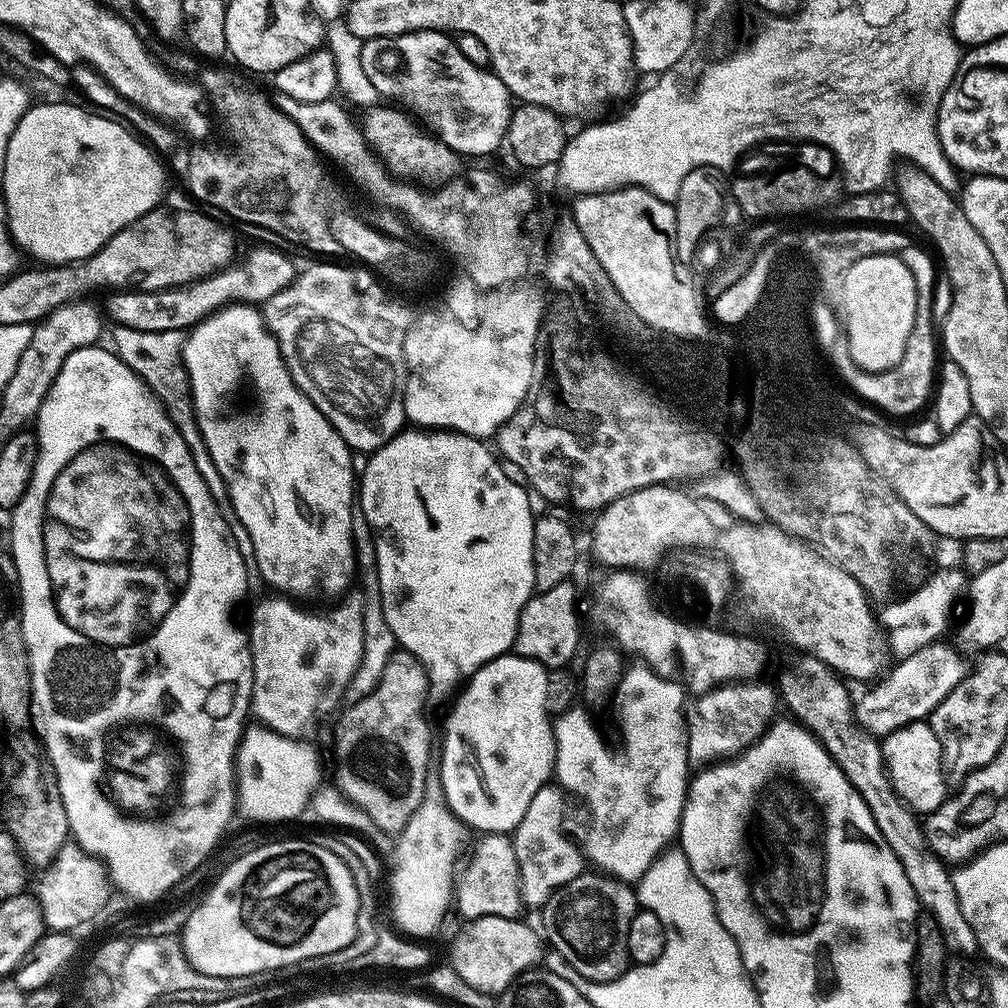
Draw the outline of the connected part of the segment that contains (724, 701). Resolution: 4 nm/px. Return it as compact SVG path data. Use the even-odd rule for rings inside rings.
M735 682L717 687L713 692L695 697L696 713L688 722L687 756L689 765L702 770L731 759L752 747L768 730L777 715L778 692L761 682Z

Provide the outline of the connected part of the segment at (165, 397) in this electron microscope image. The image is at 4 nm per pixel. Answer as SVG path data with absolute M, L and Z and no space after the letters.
M116 328L114 351L130 370L134 370L152 387L153 392L163 401L164 407L172 413L172 420L181 432L193 431L196 423L196 411L192 405L192 393L188 384L188 371L184 365L183 332L143 332L129 328Z

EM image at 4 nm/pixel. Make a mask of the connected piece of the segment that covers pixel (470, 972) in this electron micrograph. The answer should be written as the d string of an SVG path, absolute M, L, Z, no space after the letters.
M483 916L477 920L467 921L464 929L452 940L452 959L450 965L467 985L475 990L499 994L505 992L510 985L518 979L523 972L535 969L540 960L540 940L536 932L528 924L523 924L523 919L498 918L497 916Z

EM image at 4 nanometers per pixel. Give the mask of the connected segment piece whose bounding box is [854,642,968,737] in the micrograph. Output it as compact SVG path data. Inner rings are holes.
M935 642L897 661L897 666L884 680L877 681L872 686L874 688L857 697L854 704L856 723L868 733L885 737L907 724L927 721L928 715L945 700L968 671L962 659L955 647Z

